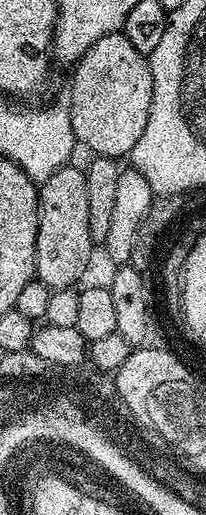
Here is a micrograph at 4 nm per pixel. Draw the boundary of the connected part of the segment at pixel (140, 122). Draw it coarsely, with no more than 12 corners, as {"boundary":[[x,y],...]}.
{"boundary":[[100,36],[73,67],[79,147],[125,159],[152,108],[147,55]]}

